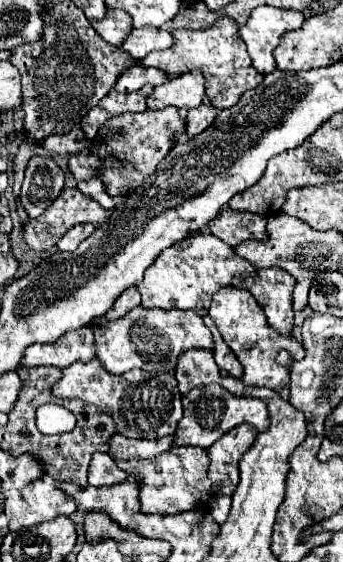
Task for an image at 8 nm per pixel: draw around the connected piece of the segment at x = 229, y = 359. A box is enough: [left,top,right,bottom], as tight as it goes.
[203,316,243,378]

